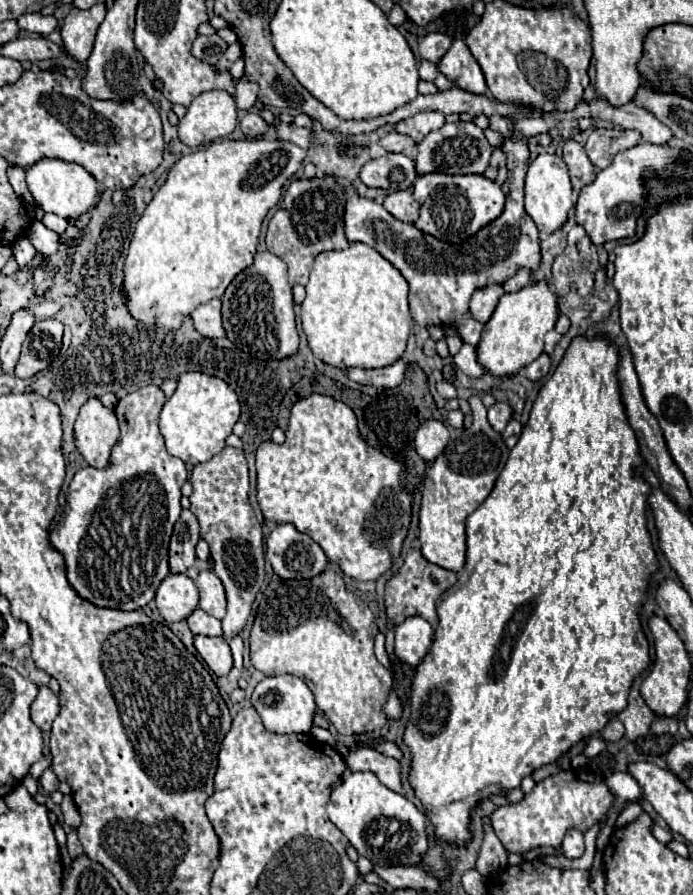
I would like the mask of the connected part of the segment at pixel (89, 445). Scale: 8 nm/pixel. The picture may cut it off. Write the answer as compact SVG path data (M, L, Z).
M88 399L74 425L76 445L90 467L106 469L110 455L120 439L120 427L114 411L106 409L98 399Z

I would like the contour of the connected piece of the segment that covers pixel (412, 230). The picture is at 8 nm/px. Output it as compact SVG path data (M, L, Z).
M488 115L490 129L498 131L504 141L500 147L506 155L508 179L502 185L506 193L506 207L502 215L492 221L488 227L480 229L472 239L464 241L456 247L456 263L454 263L454 245L438 241L430 235L420 233L414 225L396 221L384 205L360 195L346 197L344 205L344 231L348 241L362 241L374 247L380 255L384 255L408 281L410 285L410 313L414 321L422 327L428 325L458 325L464 343L478 347L482 329L476 319L468 315L468 303L476 289L486 287L490 283L504 283L510 279L520 267L528 267L532 271L540 265L540 239L538 229L532 217L524 211L524 177L530 163L528 141L514 127L514 121L508 117Z

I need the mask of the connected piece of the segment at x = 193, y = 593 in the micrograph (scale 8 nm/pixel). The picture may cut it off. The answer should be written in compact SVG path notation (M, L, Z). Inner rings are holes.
M170 573L156 591L156 605L166 623L182 621L198 607L198 589L190 577Z

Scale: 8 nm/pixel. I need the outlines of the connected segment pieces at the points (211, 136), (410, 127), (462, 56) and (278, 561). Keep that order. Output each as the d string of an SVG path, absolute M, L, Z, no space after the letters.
M226 91L200 93L178 123L178 139L188 147L202 147L230 135L236 127L236 103Z
M426 111L426 113L416 113L416 115L396 123L396 131L400 135L412 137L412 141L418 145L430 131L440 129L442 125L444 125L444 113Z
M458 39L458 41L452 43L452 47L440 59L438 69L458 89L464 89L464 91L476 93L476 95L486 93L486 89L488 89L484 73L482 73L478 61L472 57L468 45L462 39Z
M290 523L276 525L276 529L270 533L270 537L266 539L266 557L282 579L300 579L300 577L312 579L318 573L322 573L328 563L322 547L316 541L312 541L308 535L296 531L294 525L290 525Z

